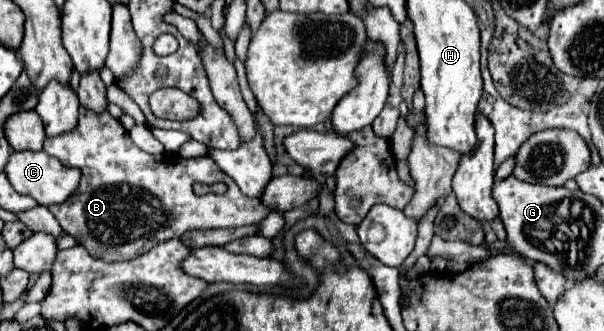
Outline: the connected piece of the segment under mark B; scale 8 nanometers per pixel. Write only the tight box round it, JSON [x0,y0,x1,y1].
[44,107,270,261]

